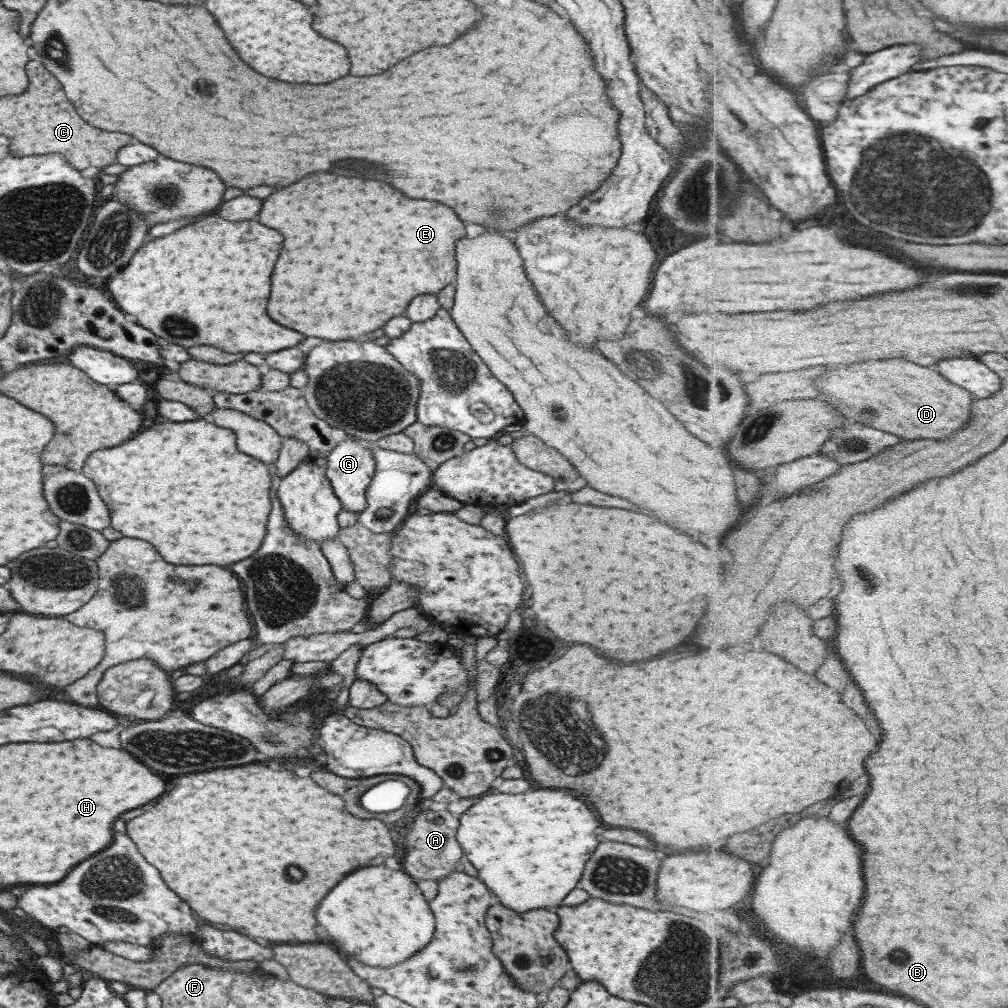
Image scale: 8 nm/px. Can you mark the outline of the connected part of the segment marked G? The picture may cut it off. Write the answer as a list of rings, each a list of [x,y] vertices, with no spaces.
[[[344,436],[326,456],[326,477],[329,479],[333,494],[339,500],[341,508],[360,513],[366,507],[365,489],[375,470],[370,450],[354,436]]]

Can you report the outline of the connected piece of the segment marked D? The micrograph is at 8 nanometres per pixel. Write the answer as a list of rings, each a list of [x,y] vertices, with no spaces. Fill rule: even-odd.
[[[905,358],[869,360],[869,362],[855,364],[855,366],[826,370],[816,379],[815,386],[820,392],[827,394],[827,402],[835,405],[837,411],[849,421],[863,423],[882,431],[891,430],[888,432],[889,434],[897,434],[901,438],[909,438],[913,441],[919,440],[919,438],[951,436],[953,432],[959,432],[965,428],[967,422],[971,422],[972,418],[971,400],[973,400],[973,394],[969,390],[949,382],[947,378],[933,372],[931,368],[917,366],[915,362],[909,362]],[[841,378],[849,378],[849,380],[853,380],[853,384],[841,384],[839,382]]]

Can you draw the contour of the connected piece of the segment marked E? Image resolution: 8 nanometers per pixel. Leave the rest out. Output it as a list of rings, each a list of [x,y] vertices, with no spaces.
[[[311,172],[265,198],[259,222],[285,236],[271,274],[269,318],[299,334],[323,340],[366,338],[361,334],[381,329],[389,318],[403,315],[413,296],[435,294],[453,283],[455,240],[465,236],[463,222],[451,208],[439,202],[405,198],[383,182],[361,182],[359,178],[343,178],[327,172]]]

